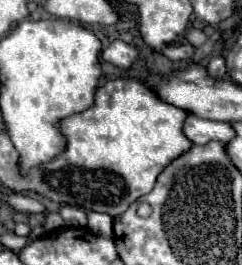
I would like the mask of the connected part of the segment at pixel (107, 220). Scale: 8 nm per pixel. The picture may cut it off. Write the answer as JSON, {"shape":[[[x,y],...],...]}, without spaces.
{"shape":[[[87,213],[87,229],[93,229],[93,233],[101,233],[101,237],[113,237],[113,217],[107,213]]]}

